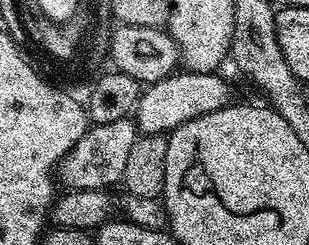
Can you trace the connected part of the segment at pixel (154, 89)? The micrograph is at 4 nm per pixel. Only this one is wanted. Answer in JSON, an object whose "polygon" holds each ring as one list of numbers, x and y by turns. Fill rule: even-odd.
{"polygon":[[181,70,168,75,162,81,143,88,140,101,136,104,134,122,143,134,167,136,168,132,178,129,194,117,214,113,233,102,232,87,220,73,200,73]]}

